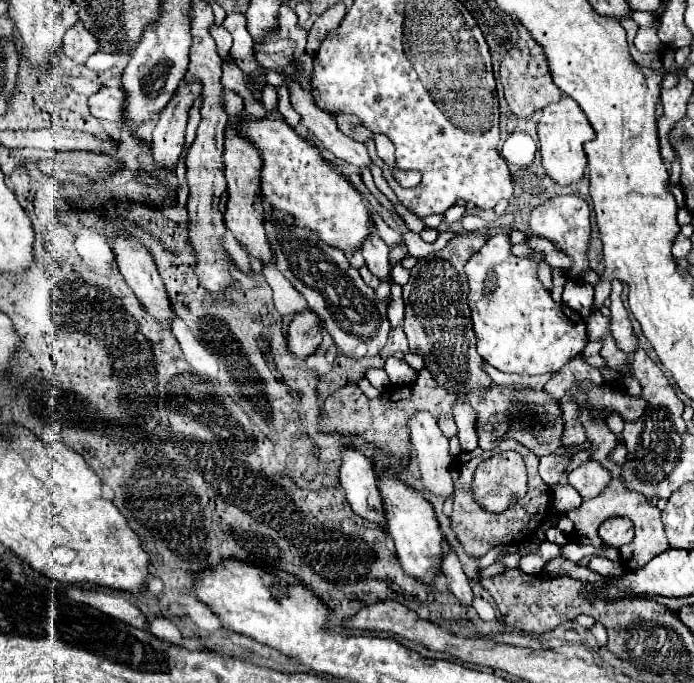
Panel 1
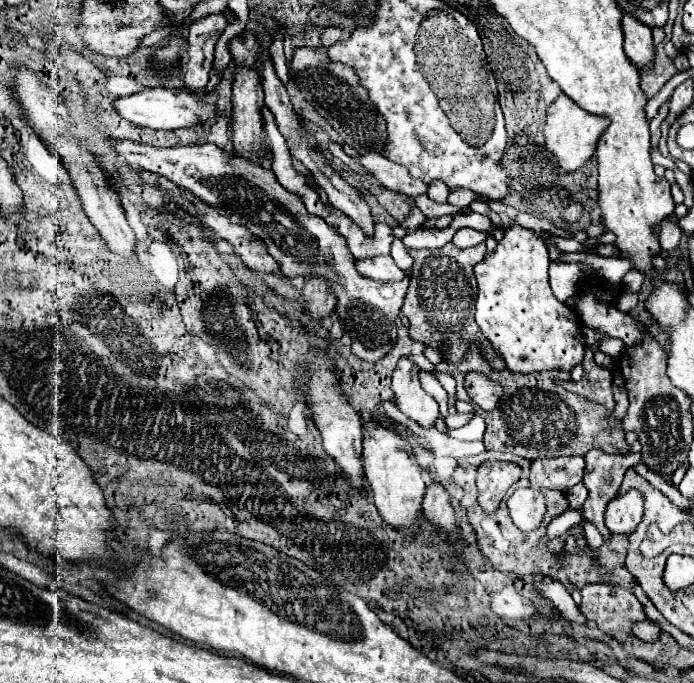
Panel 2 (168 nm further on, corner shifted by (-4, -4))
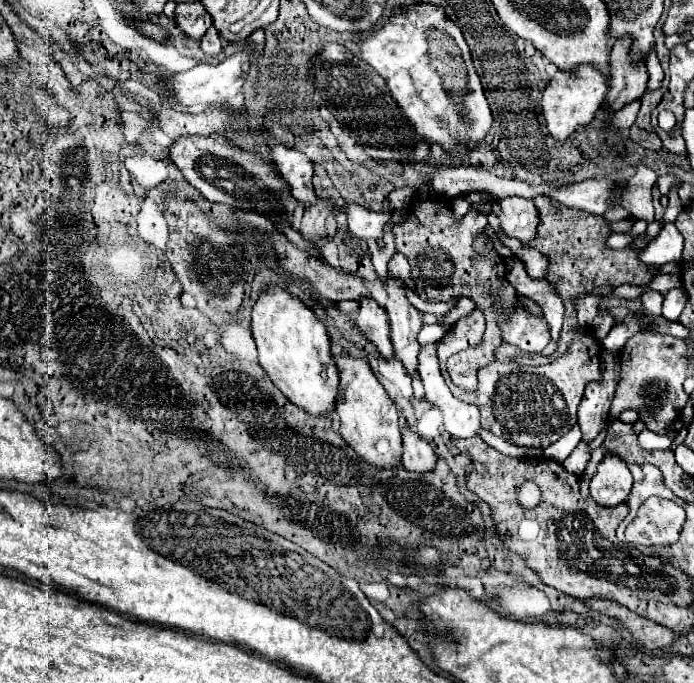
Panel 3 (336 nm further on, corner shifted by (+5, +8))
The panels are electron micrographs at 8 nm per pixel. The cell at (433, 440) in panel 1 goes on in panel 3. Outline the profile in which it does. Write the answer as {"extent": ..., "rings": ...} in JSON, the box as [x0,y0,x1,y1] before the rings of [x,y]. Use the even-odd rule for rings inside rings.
{"extent":[379,276,423,374],"rings":[[[385,276],[379,278],[379,284],[387,292],[387,304],[385,310],[389,312],[391,320],[391,342],[395,348],[395,356],[399,362],[403,362],[405,370],[413,374],[417,370],[417,354],[419,354],[419,342],[417,334],[423,328],[421,310],[417,310],[409,300],[405,292],[405,284],[399,276]]]}

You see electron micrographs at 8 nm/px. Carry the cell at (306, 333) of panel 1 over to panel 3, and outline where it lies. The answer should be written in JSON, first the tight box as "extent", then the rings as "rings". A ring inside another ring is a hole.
{"extent":[301,198,337,250],"rings":[[[321,198],[317,204],[309,204],[305,208],[301,234],[305,236],[309,250],[313,248],[313,244],[319,236],[335,234],[337,222],[335,222],[335,216],[333,216],[333,208],[335,208],[335,202],[329,200],[329,198]]]}

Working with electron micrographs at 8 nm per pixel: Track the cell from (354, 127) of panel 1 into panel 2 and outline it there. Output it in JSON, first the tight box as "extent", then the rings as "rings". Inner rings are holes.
{"extent":[288,48,386,152],"rings":[[[294,48],[294,56],[288,62],[290,80],[300,88],[306,102],[316,108],[320,116],[324,116],[332,128],[344,138],[348,146],[356,152],[376,152],[386,142],[384,132],[384,118],[372,108],[372,102],[366,90],[358,84],[356,74],[348,66],[332,64],[322,48]]]}

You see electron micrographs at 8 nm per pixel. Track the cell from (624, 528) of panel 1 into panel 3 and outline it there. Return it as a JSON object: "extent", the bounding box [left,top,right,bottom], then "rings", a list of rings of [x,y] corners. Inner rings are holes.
{"extent":[589,452,633,506],"rings":[[[607,452],[599,462],[595,476],[591,478],[589,490],[597,504],[601,506],[617,506],[623,504],[631,492],[633,476],[627,468],[627,462],[619,458],[615,452]]]}

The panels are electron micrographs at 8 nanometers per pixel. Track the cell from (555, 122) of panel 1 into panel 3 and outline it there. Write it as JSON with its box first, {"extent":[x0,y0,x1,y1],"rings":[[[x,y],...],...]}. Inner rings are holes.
{"extent":[541,64,609,140],"rings":[[[579,64],[575,72],[557,70],[557,74],[549,80],[547,88],[543,90],[543,100],[541,100],[547,128],[555,140],[569,138],[579,126],[585,126],[595,118],[605,94],[609,92],[607,80],[609,78],[603,72],[591,68],[589,64]]]}

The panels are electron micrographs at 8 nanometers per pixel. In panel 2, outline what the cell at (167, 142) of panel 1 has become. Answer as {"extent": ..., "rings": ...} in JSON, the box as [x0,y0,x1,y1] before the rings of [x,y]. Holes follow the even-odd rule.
{"extent":[184,14,226,94],"rings":[[[208,14],[188,26],[188,60],[184,72],[188,92],[200,94],[206,88],[214,62],[214,44],[224,32],[224,28],[226,20],[222,14]]]}

